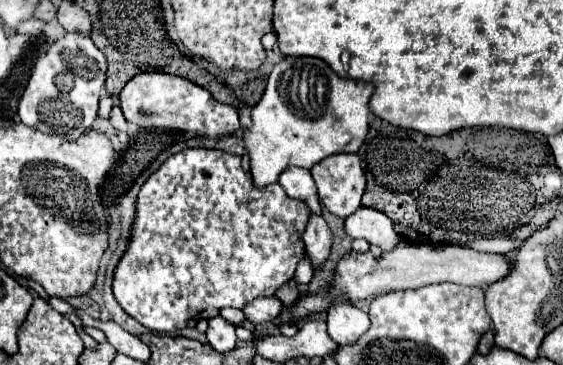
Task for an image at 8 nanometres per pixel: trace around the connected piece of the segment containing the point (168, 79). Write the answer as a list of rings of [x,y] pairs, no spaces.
[[[143,72],[131,78],[119,98],[119,106],[129,124],[139,128],[161,128],[177,132],[193,132],[205,138],[223,138],[235,134],[239,126],[237,108],[231,104],[219,104],[207,90],[187,82],[187,78],[163,74],[163,72]]]

